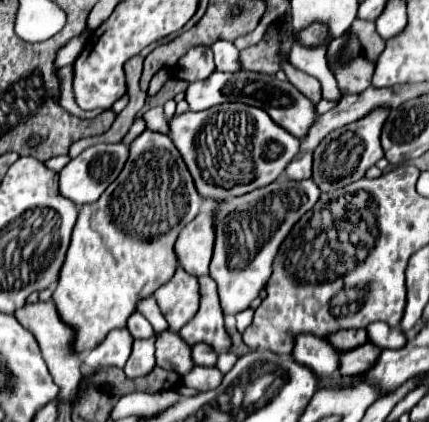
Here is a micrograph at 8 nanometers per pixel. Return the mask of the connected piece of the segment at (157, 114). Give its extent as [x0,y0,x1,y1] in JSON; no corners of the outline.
[143,107,169,133]

